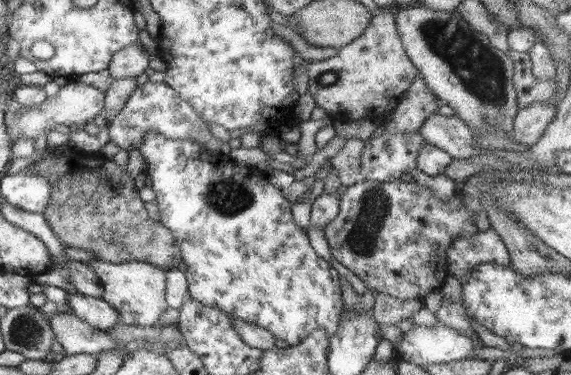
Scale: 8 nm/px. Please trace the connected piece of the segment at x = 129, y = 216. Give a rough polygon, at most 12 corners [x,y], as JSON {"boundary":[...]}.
{"boundary":[[65,145],[34,170],[62,244],[112,264],[183,261],[125,166]]}

